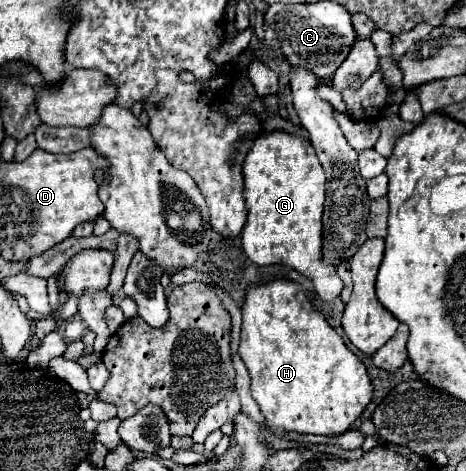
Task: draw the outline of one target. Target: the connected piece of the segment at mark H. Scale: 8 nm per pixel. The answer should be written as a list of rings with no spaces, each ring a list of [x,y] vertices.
[[[275,280],[271,284],[265,286],[251,286],[247,290],[247,298],[243,304],[243,328],[241,328],[241,344],[239,344],[239,356],[245,362],[249,374],[251,374],[251,394],[253,400],[257,402],[261,414],[265,416],[265,424],[269,430],[273,432],[297,432],[297,434],[321,434],[321,436],[339,436],[345,434],[347,430],[351,430],[351,426],[355,424],[355,420],[363,414],[363,410],[369,406],[371,398],[373,398],[373,386],[371,380],[367,376],[367,370],[363,366],[363,362],[343,344],[341,336],[329,326],[329,322],[323,318],[321,312],[315,310],[315,306],[307,300],[307,296],[303,294],[301,286],[291,282],[291,280]]]

